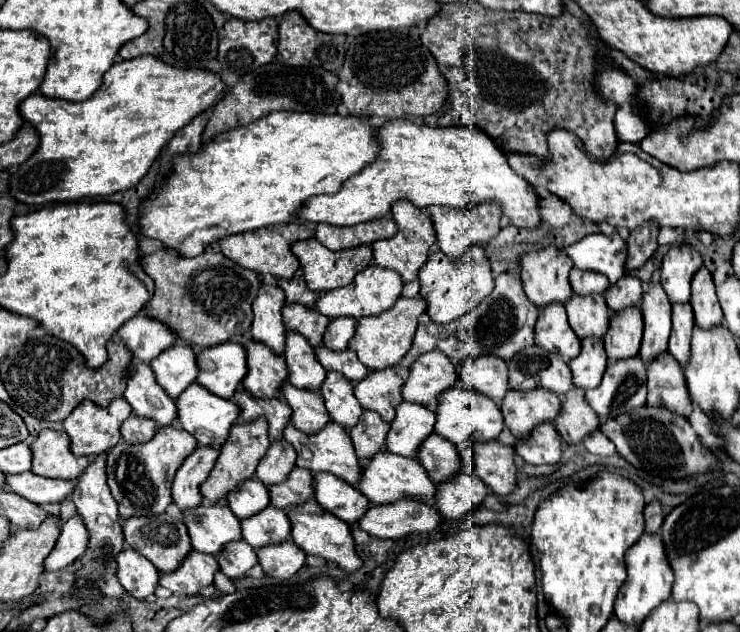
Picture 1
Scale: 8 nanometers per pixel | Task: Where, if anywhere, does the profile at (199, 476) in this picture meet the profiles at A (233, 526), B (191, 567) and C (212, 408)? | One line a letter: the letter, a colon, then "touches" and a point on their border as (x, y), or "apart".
A: touches (193, 507)
B: apart
C: touches (209, 445)

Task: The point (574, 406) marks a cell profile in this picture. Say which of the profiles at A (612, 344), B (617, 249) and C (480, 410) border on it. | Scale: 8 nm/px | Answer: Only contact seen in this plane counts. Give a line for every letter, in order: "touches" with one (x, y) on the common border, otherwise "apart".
A: apart
B: apart
C: apart

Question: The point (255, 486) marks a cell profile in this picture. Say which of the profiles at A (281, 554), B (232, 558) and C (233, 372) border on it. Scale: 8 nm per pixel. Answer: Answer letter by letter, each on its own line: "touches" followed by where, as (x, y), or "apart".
A: apart
B: apart
C: apart

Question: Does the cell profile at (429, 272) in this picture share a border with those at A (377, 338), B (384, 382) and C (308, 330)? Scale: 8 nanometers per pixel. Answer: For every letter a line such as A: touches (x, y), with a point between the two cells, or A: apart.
A: touches (424, 301)
B: apart
C: apart

